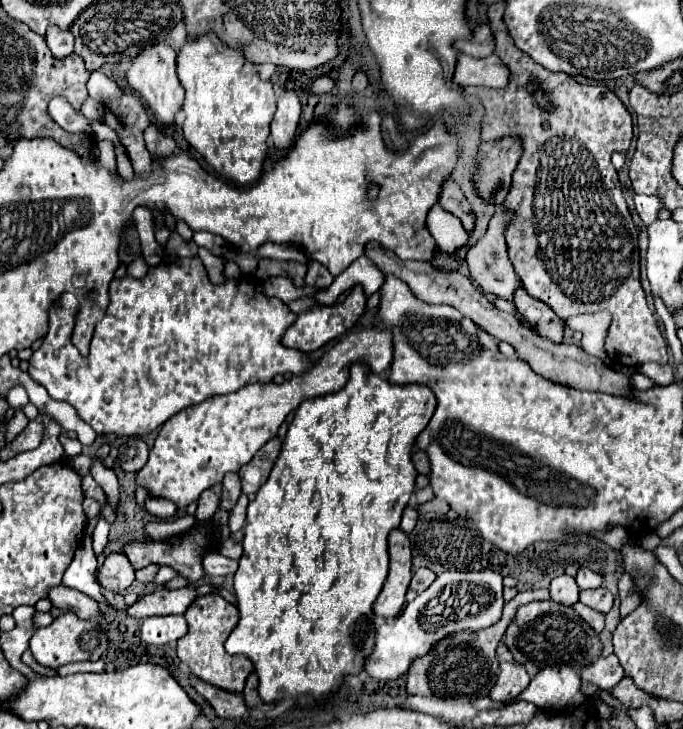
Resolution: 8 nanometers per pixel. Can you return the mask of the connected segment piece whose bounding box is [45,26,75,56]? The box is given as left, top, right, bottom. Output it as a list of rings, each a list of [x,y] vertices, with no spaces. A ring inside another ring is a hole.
[[[51,26],[51,28],[47,28],[45,40],[47,40],[49,50],[51,50],[53,56],[55,56],[55,44],[73,44],[75,38],[73,38],[73,34],[71,34],[69,30],[61,30],[61,28],[57,28],[57,26]]]

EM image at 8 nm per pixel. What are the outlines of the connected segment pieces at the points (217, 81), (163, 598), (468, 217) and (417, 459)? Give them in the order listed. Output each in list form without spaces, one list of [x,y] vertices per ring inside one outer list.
[[[213,32],[199,38],[187,38],[177,52],[177,76],[185,88],[185,100],[181,106],[185,112],[185,140],[223,180],[229,180],[235,186],[249,186],[259,180],[267,156],[271,120],[271,136],[277,148],[287,150],[293,144],[301,116],[297,94],[285,90],[277,100],[275,112],[273,84],[259,78],[255,64],[245,58],[243,48],[229,48]]]
[[[185,586],[179,590],[159,588],[147,596],[141,596],[133,606],[129,606],[129,614],[137,620],[147,616],[163,616],[163,614],[185,614],[185,610],[195,602],[197,592],[193,586]]]
[[[447,180],[445,186],[443,186],[443,192],[441,192],[441,198],[439,198],[439,204],[451,212],[453,216],[457,216],[461,222],[463,222],[463,228],[471,234],[473,232],[473,226],[475,226],[475,212],[471,208],[471,204],[467,202],[465,194],[461,192],[461,188],[453,182],[453,180]]]
[[[419,448],[413,452],[413,464],[415,464],[415,468],[419,470],[419,474],[429,476],[429,458],[427,458],[427,454],[421,452]]]

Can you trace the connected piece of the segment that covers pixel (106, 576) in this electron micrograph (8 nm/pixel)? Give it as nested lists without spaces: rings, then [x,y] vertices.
[[[113,552],[105,558],[105,562],[97,570],[95,578],[107,590],[125,592],[135,580],[135,570],[131,568],[127,556],[123,556],[121,552]]]

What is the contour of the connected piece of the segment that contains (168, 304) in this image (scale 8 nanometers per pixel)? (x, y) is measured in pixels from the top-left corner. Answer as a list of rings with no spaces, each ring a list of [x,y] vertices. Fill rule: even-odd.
[[[181,258],[173,264],[163,262],[157,268],[149,268],[141,280],[131,276],[113,280],[109,296],[111,302],[103,320],[95,326],[91,350],[87,356],[81,356],[71,344],[79,302],[71,292],[65,292],[51,308],[49,332],[29,364],[31,378],[45,386],[51,398],[69,402],[97,436],[145,436],[177,412],[203,400],[235,392],[251,382],[271,382],[275,374],[301,374],[311,366],[307,354],[281,346],[281,336],[295,322],[297,314],[281,300],[267,298],[261,280],[227,278],[225,284],[211,284],[199,258]]]

